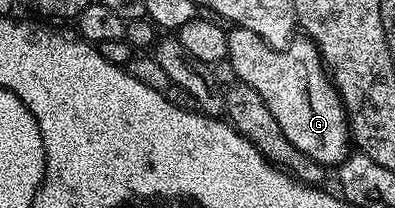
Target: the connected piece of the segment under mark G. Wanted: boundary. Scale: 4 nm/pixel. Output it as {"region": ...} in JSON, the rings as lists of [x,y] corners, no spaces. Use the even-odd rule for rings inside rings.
{"region":[[[241,26],[228,29],[227,39],[227,60],[232,62],[238,81],[253,88],[253,92],[257,92],[257,96],[265,100],[265,108],[269,108],[269,112],[273,112],[273,120],[281,124],[281,132],[285,132],[285,140],[289,140],[291,150],[309,156],[324,168],[338,168],[353,150],[351,123],[347,121],[347,109],[343,107],[339,94],[331,85],[323,59],[319,57],[314,42],[306,36],[299,36],[283,50],[278,50],[271,47],[257,33],[247,31]]]}

